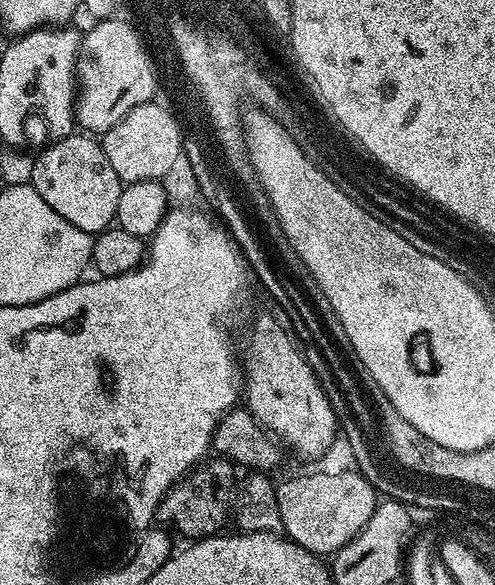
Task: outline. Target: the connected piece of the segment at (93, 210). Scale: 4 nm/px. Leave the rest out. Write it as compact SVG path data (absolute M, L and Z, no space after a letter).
M72 133L42 148L33 160L31 186L41 193L41 201L61 213L69 225L77 225L77 229L94 237L115 223L117 201L121 201L125 185L117 177L109 157L105 157L98 138L87 133Z

